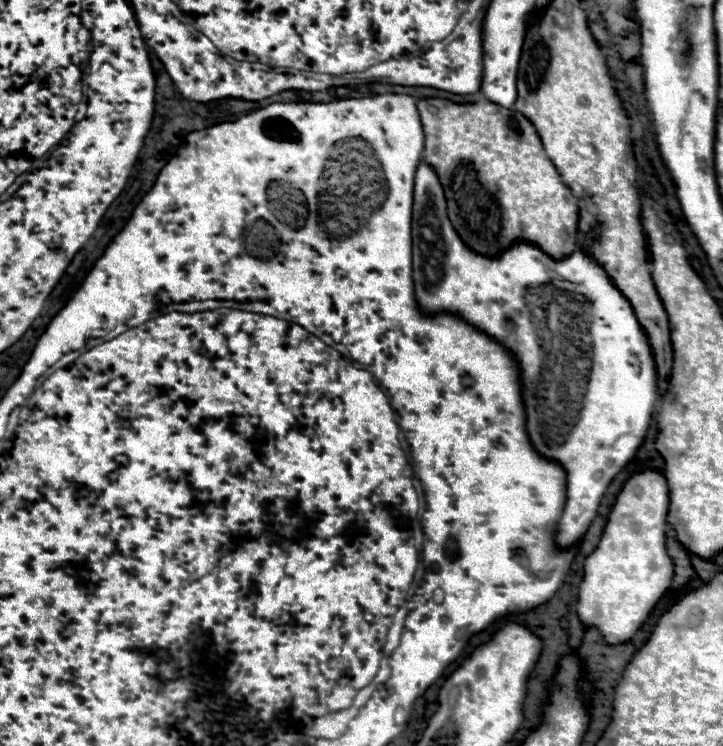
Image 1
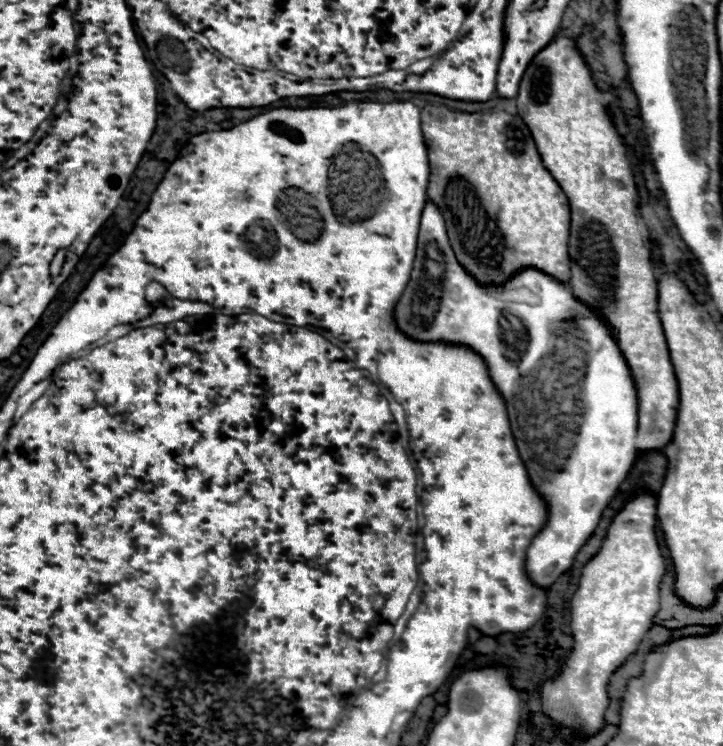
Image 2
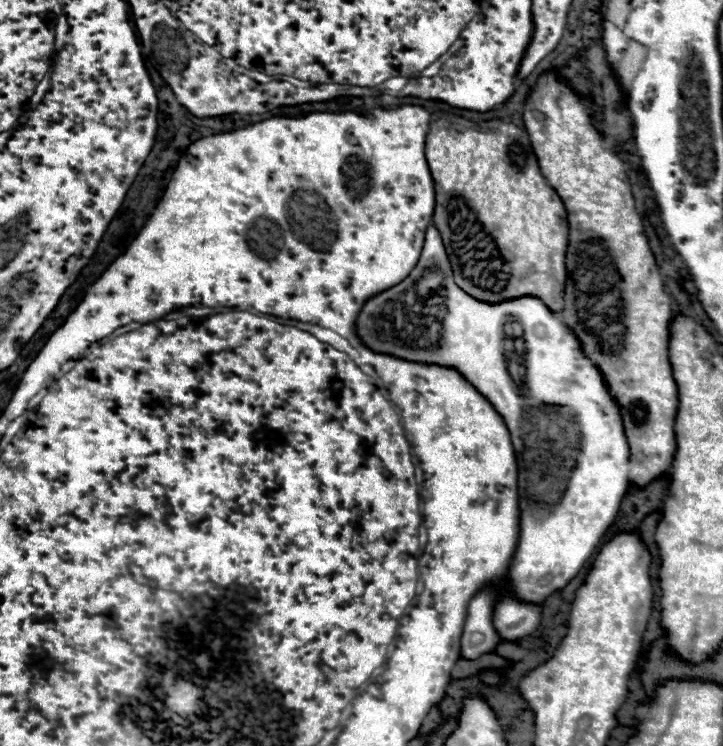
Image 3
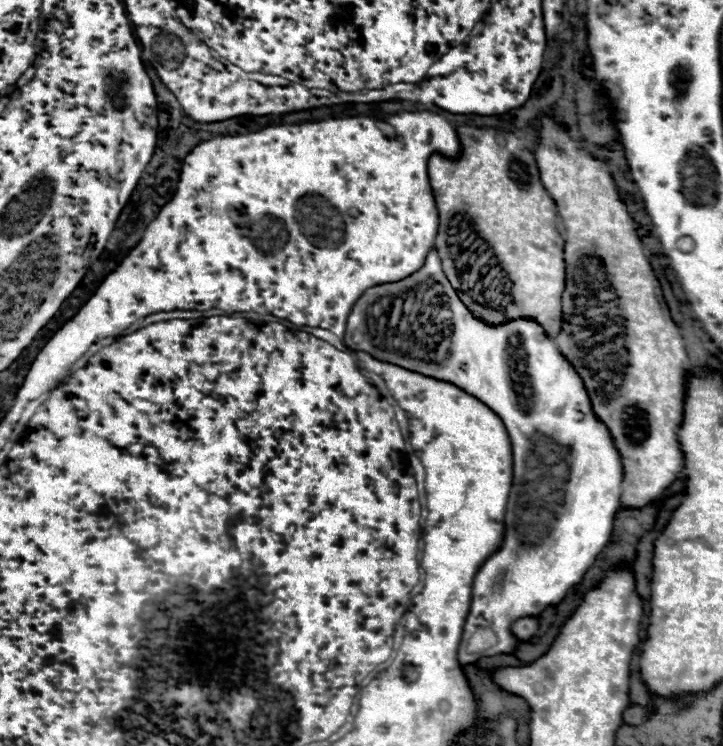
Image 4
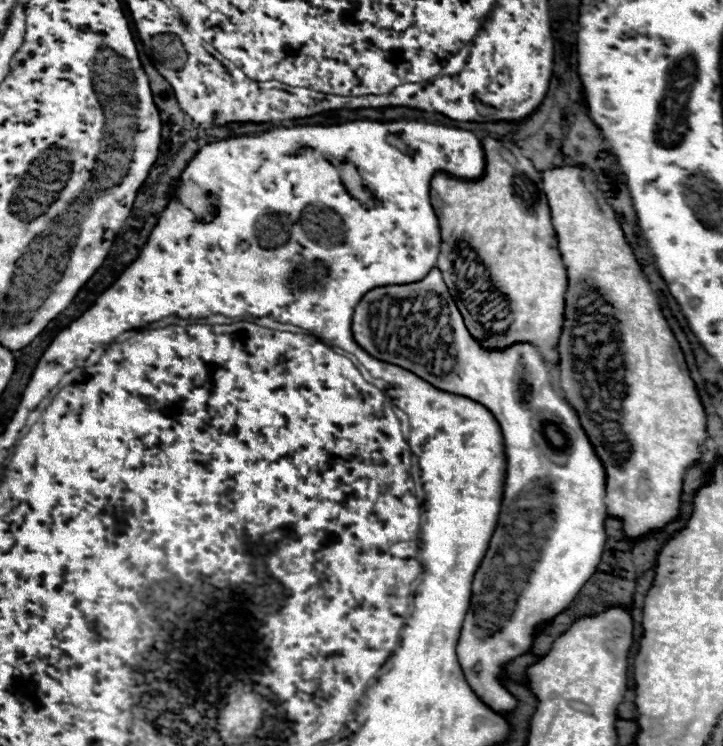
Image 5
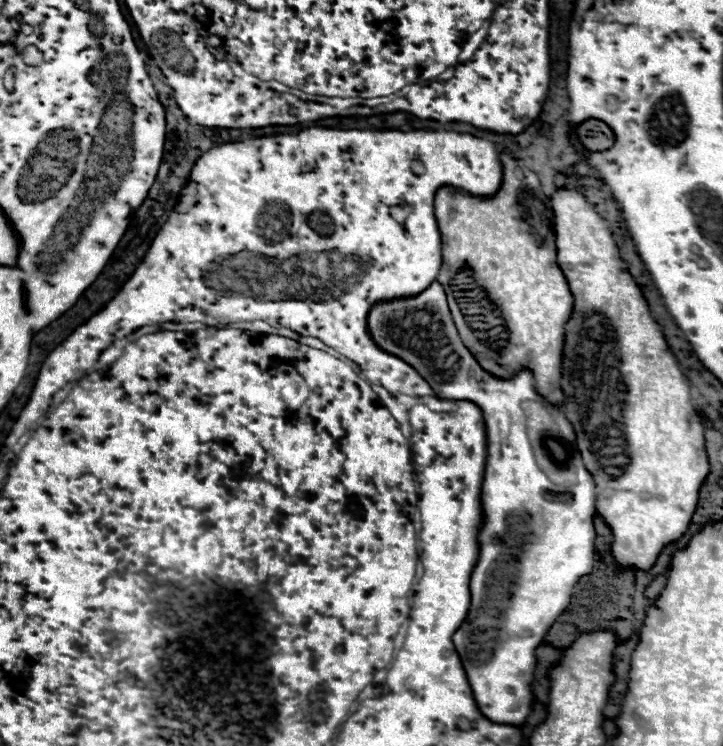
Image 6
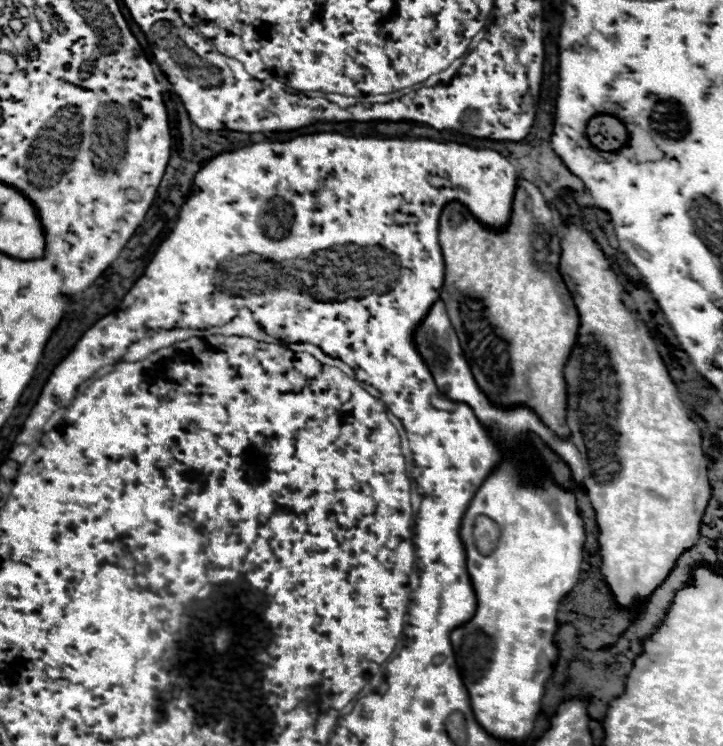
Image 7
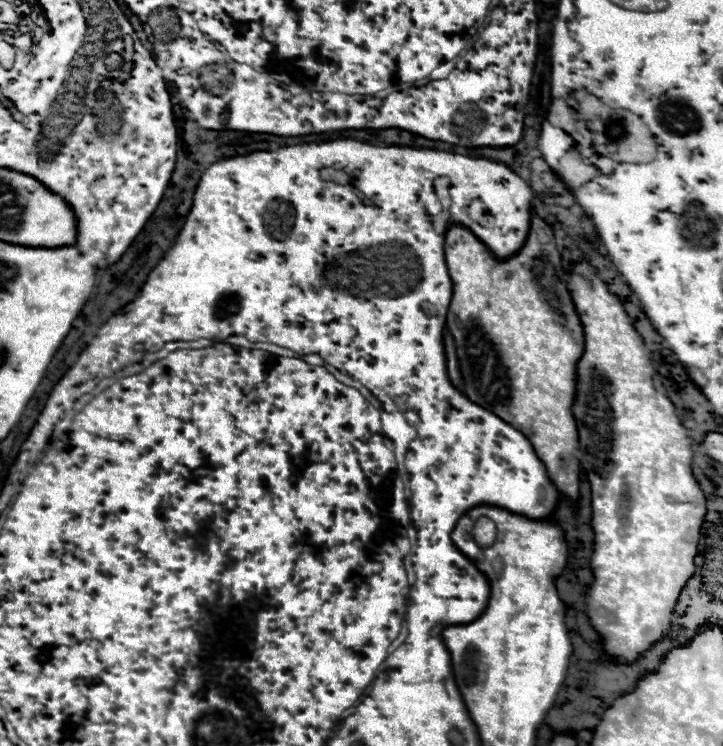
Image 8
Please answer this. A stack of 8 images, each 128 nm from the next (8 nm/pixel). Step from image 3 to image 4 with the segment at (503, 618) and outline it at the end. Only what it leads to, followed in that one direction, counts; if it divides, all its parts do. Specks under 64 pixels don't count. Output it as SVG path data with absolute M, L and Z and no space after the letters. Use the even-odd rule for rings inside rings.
M520 618L512 624L512 632L520 638L520 640L528 640L536 634L538 630L538 618Z

